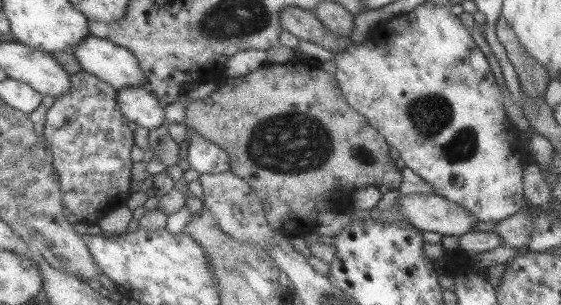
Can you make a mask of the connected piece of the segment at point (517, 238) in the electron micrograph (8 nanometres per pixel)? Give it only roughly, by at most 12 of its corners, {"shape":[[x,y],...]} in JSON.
{"shape":[[525,209],[497,221],[500,246],[524,251],[534,218]]}

